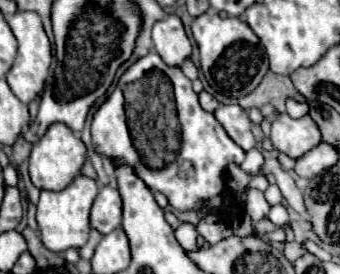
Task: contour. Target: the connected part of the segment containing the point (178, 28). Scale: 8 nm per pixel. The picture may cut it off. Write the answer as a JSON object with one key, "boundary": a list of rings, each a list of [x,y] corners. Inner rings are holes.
{"boundary":[[[168,16],[156,22],[152,28],[152,42],[154,50],[168,66],[182,68],[182,64],[190,58],[192,46],[178,16]]]}

